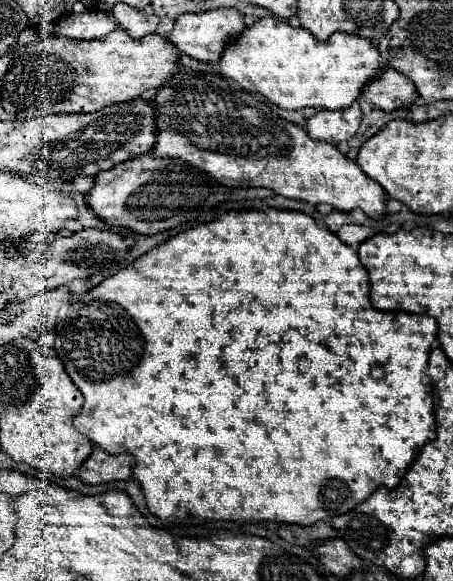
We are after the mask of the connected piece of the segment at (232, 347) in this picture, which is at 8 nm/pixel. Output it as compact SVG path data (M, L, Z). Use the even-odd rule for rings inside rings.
M277 209L265 213L229 211L209 225L181 231L139 257L133 265L99 283L61 315L55 327L55 353L85 397L85 405L73 423L103 451L111 455L129 453L135 457L137 463L133 473L145 493L147 507L151 515L159 517L165 525L188 524L188 520L184 520L186 517L197 519L199 523L277 521L301 527L315 525L317 521L331 521L333 517L355 509L379 487L397 487L423 445L435 439L433 387L427 373L427 361L437 337L437 321L427 315L377 311L372 307L369 294L368 273L357 253L341 243L329 229L319 229L305 213ZM375 363L385 371L385 377L379 381L371 377L371 367Z

